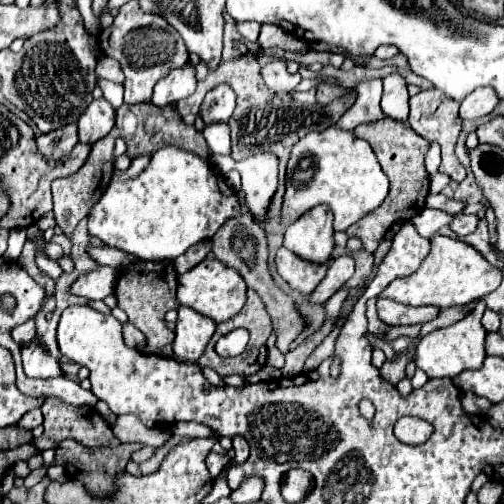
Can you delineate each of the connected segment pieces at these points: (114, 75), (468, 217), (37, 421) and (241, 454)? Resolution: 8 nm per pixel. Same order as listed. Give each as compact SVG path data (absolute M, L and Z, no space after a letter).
M107 56L97 62L95 72L99 78L111 80L111 82L115 82L115 84L123 84L125 80L125 76L123 72L121 72L121 66L117 64L116 60L107 58Z
M457 214L451 222L451 230L457 236L467 236L467 234L475 232L477 224L479 224L479 218L475 214Z
M37 408L37 410L31 410L19 420L19 426L27 428L27 430L33 430L33 428L43 424L44 417L42 411Z
M235 436L235 438L233 438L233 450L235 450L233 464L241 464L243 460L249 458L249 444L247 444L241 436Z

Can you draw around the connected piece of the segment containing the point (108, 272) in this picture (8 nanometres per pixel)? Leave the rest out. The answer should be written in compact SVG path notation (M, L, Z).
M99 266L95 272L81 276L73 284L71 292L79 294L79 296L87 296L91 300L105 300L107 296L111 296L115 292L115 274L117 274L117 270L113 270L109 266Z

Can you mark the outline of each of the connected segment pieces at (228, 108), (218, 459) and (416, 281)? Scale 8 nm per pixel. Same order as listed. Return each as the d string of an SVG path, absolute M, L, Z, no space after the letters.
M219 84L207 92L201 104L201 118L209 122L227 122L235 110L235 92L227 84Z
M211 451L205 461L211 478L217 478L219 472L221 472L221 468L223 468L227 462L229 462L229 456L227 456L227 454L219 454Z
M435 234L431 238L431 252L423 260L421 268L407 278L391 282L377 298L391 298L409 306L439 306L439 308L467 306L483 298L485 294L493 292L499 286L499 282L501 282L501 270L491 266L473 246L457 238Z

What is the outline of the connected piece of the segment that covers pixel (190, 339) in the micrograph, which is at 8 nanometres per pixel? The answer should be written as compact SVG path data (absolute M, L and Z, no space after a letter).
M179 306L173 352L185 362L197 362L215 332L215 322L193 308Z

